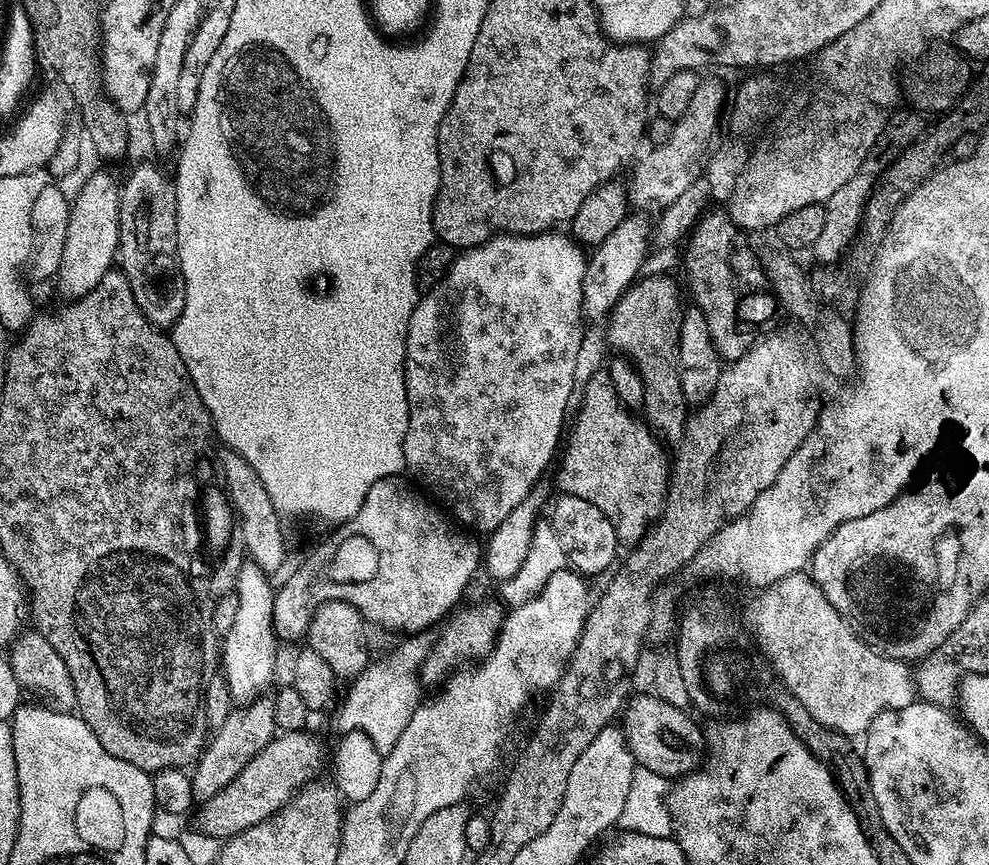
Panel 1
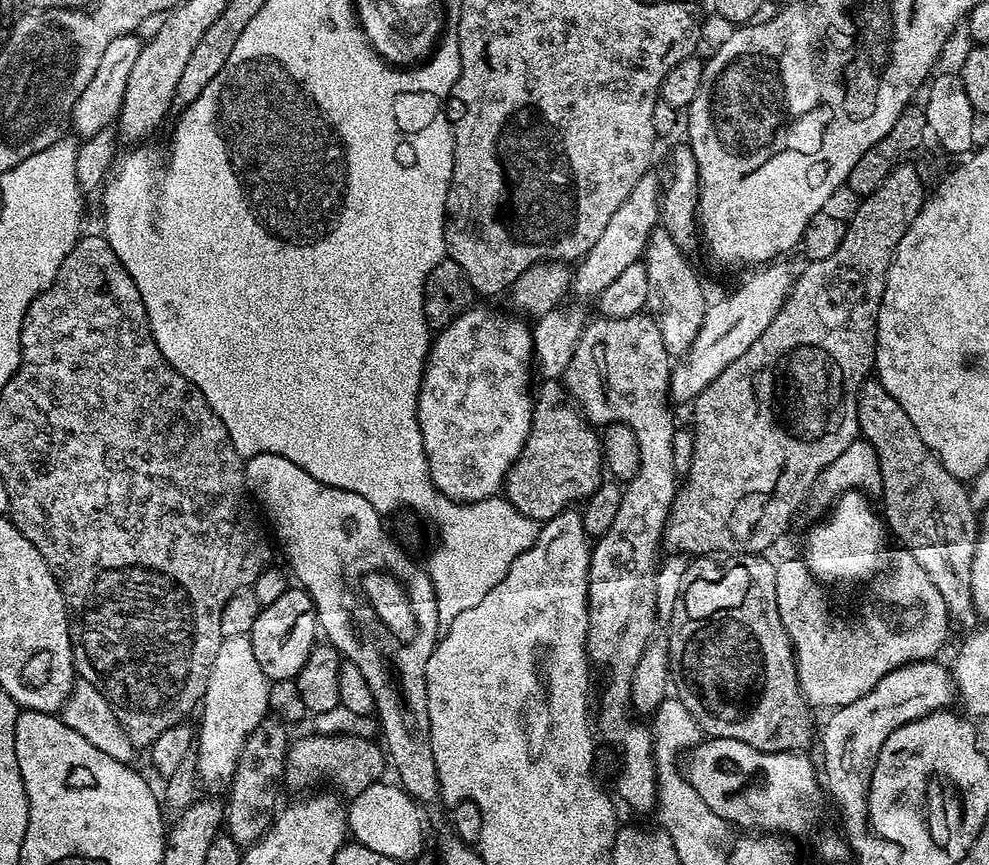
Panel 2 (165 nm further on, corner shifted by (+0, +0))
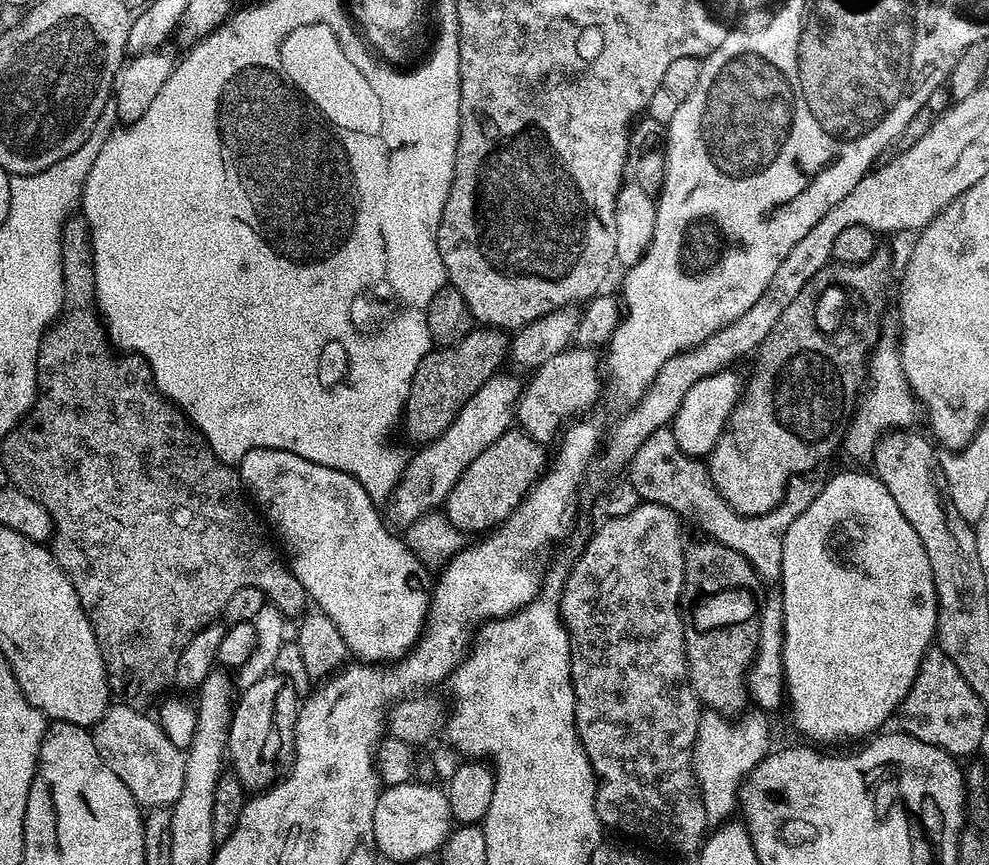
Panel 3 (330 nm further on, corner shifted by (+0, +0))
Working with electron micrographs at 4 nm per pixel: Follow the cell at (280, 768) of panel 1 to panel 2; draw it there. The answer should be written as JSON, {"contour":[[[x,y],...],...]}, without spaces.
{"contour":[[[311,734],[301,740],[293,739],[288,746],[288,757],[284,759],[284,784],[292,788],[308,788],[315,780],[333,780],[344,798],[363,797],[380,780],[386,768],[386,753],[375,739],[366,736],[322,736]]]}

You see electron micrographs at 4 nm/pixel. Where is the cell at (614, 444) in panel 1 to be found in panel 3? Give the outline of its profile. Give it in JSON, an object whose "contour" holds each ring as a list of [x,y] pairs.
{"contour":[[[509,430],[502,434],[501,438],[483,450],[478,458],[466,467],[465,473],[455,482],[453,489],[450,490],[447,499],[442,505],[449,522],[453,524],[462,534],[468,532],[480,532],[487,534],[497,526],[503,524],[505,518],[510,515],[532,489],[537,481],[546,472],[546,462],[544,466],[545,445],[539,444],[537,440],[532,440],[526,433],[519,430]]]}

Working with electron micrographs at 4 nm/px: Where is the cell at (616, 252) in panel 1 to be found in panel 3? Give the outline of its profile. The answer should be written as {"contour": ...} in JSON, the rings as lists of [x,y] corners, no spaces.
{"contour":[[[499,372],[490,377],[467,400],[443,435],[423,445],[416,450],[416,454],[414,452],[409,457],[403,477],[396,484],[388,502],[390,514],[396,523],[407,526],[441,507],[455,482],[465,473],[466,467],[511,429],[515,421],[516,403],[522,391],[522,382],[506,373]]]}

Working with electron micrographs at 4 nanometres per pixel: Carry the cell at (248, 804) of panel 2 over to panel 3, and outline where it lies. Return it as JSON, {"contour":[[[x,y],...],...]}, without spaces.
{"contour":[[[269,674],[254,683],[249,689],[241,691],[232,709],[232,720],[228,723],[227,759],[231,771],[244,783],[245,789],[263,790],[271,788],[277,780],[287,773],[296,750],[296,713],[298,697],[294,694],[294,686],[286,682],[286,678]]]}

